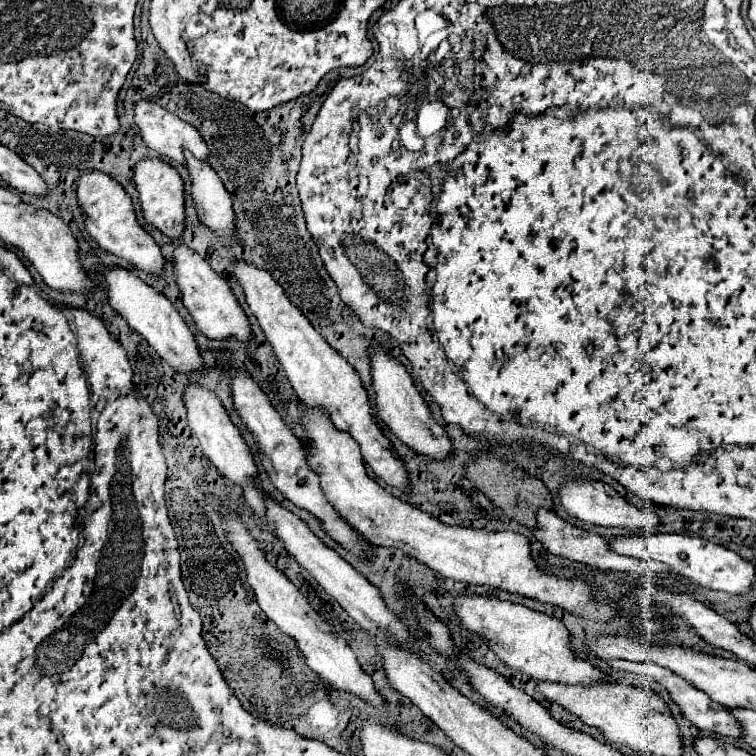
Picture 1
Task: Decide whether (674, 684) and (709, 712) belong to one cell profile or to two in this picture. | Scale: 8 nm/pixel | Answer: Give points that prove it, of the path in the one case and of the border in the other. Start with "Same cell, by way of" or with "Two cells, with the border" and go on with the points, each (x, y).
Same cell, by way of (700, 718)

